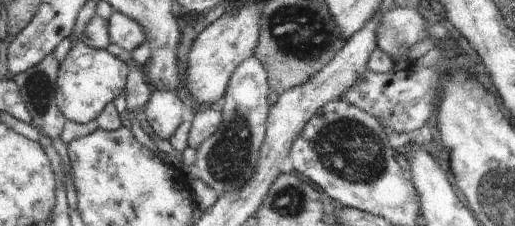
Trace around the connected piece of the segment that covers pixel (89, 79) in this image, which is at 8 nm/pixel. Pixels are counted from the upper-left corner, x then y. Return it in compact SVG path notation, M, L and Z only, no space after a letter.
M82 39L74 42L68 56L61 62L58 71L54 103L65 119L76 123L88 123L101 115L106 105L122 95L126 89L127 76L130 69L126 62L108 53L107 50L96 50L82 43Z

